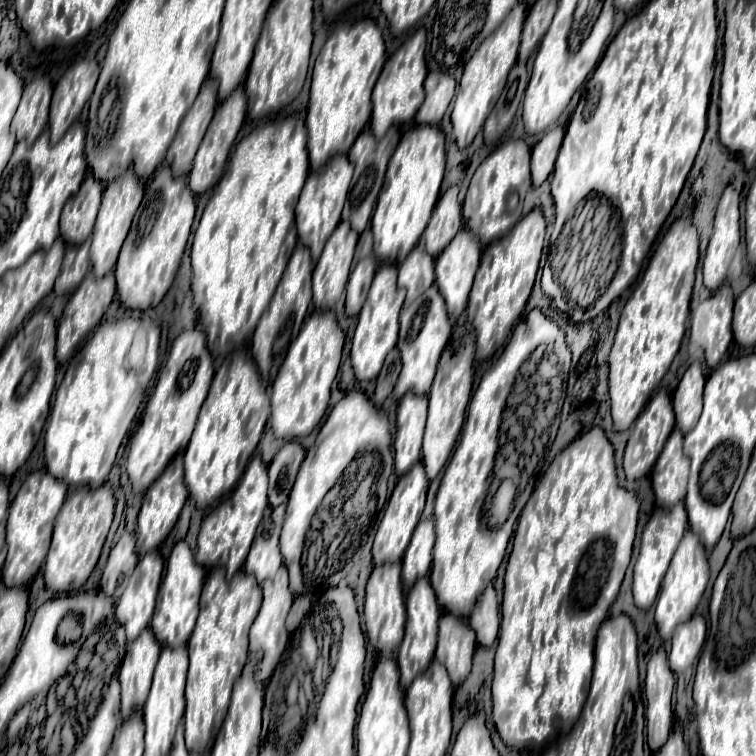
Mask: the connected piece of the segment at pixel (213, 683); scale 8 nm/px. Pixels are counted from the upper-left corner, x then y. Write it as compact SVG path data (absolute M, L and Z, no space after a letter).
M224 568L214 569L207 574L208 579L205 579L200 597L201 614L187 644L189 674L185 690L185 740L187 750L197 754L203 754L211 748L215 735L222 726L229 708L233 684L241 676L247 662L249 628L261 606L261 586L253 576L237 572L228 580Z

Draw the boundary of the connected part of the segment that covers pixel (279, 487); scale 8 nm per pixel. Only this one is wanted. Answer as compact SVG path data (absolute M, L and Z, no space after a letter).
M293 440L285 444L269 464L269 506L271 508L277 508L279 504L287 502L303 458L305 458L303 446Z

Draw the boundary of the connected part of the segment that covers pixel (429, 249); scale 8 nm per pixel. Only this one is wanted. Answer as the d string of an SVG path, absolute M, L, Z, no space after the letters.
M449 188L437 202L437 210L433 212L433 218L423 234L425 240L425 252L431 258L437 258L447 244L455 238L455 234L463 228L461 218L461 204L459 204L459 188Z

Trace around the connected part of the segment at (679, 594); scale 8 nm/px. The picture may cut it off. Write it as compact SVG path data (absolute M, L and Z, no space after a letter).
M691 532L685 534L685 538L681 540L671 564L669 564L669 570L663 578L663 584L661 584L661 592L659 592L659 598L657 598L657 610L655 610L655 622L657 622L657 630L659 630L659 636L661 640L671 640L675 628L683 622L687 622L693 612L697 610L697 604L707 588L707 582L709 582L709 562L707 562L707 552L705 548L701 546L699 538Z

